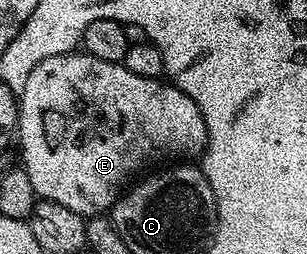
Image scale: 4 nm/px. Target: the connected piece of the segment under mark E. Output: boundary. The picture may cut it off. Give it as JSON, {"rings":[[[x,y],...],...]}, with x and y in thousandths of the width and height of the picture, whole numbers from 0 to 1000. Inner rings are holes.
{"rings":[[[231,205],[169,220],[156,236],[130,236],[130,252],[117,252],[104,268],[104,283],[91,299],[91,331],[78,331],[59,390],[52,559],[72,571],[68,650],[91,677],[91,709],[104,709],[104,740],[124,760],[127,783],[176,791],[182,803],[205,807],[208,819],[270,850],[332,850],[368,815],[378,783],[401,760],[404,736],[440,697],[433,685],[446,669],[469,665],[485,638],[515,638],[524,622],[567,622],[554,630],[642,626],[671,583],[671,492],[664,465],[651,457],[645,413],[599,358],[550,319],[443,299],[443,283],[417,283],[417,268],[394,244],[313,236],[313,220],[277,205]]]}

